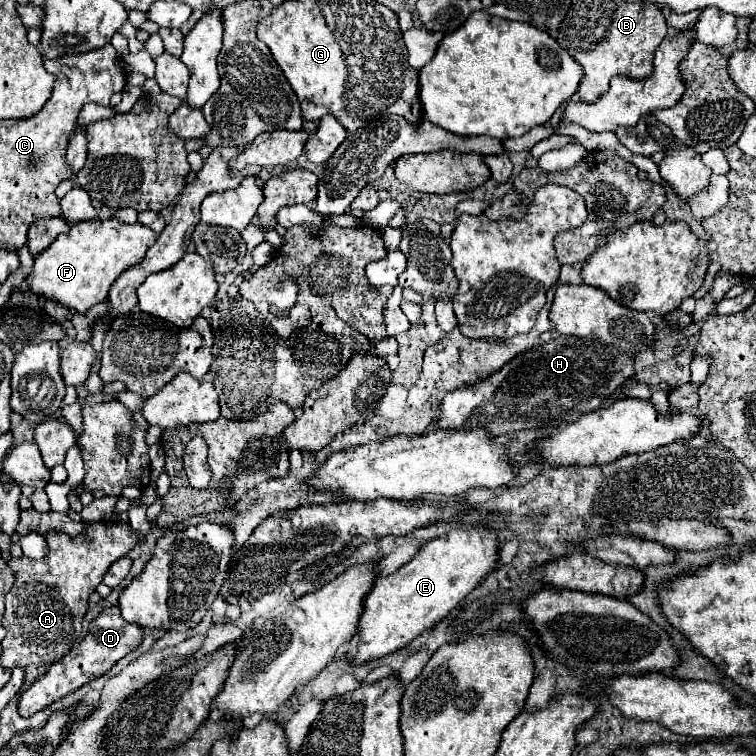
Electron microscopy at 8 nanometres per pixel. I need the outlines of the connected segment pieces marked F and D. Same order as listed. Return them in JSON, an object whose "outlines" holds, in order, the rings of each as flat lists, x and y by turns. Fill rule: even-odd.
{"outlines":[[[89,219,71,225,67,235,57,237,35,257,33,273,27,277,29,289,45,299,53,299,67,309,87,313,93,305,107,299,113,281,131,265,141,263,145,251,157,241,157,235,141,223,121,223,119,219]],[[105,607,89,625,87,637,73,647,61,661,53,663,49,671,39,677,29,689,25,689,17,703,17,713,21,717,31,717,33,713,49,707,51,703,59,701,61,697,77,691,81,685,93,681,95,677,103,675,107,669,111,669,119,659,123,659,127,653,131,653,143,639,143,629,137,629,137,625,129,625,117,607]]]}

